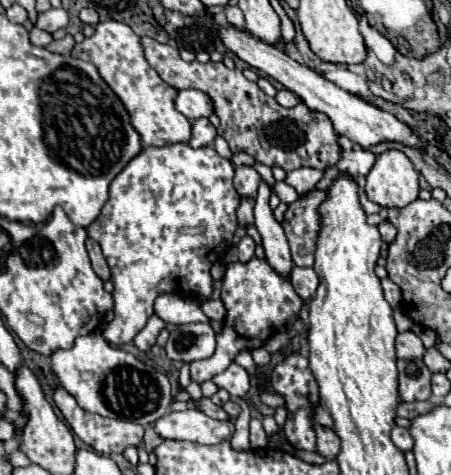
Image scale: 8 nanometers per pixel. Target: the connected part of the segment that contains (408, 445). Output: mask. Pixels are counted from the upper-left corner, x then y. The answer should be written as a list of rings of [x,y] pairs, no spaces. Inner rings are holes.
[[[395,426],[395,428],[391,430],[391,440],[393,440],[393,444],[395,444],[399,450],[403,450],[403,452],[413,448],[413,438],[411,438],[411,434],[409,434],[407,428]]]

